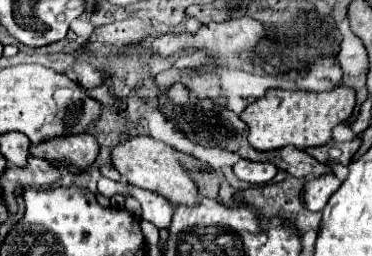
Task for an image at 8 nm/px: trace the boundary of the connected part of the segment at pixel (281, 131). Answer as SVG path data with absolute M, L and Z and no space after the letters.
M334 87L324 93L310 91L288 91L288 89L268 89L264 97L250 103L240 119L248 123L248 141L258 151L272 151L286 145L306 149L310 145L324 145L332 139L332 127L344 123L356 107L356 91L350 87Z

